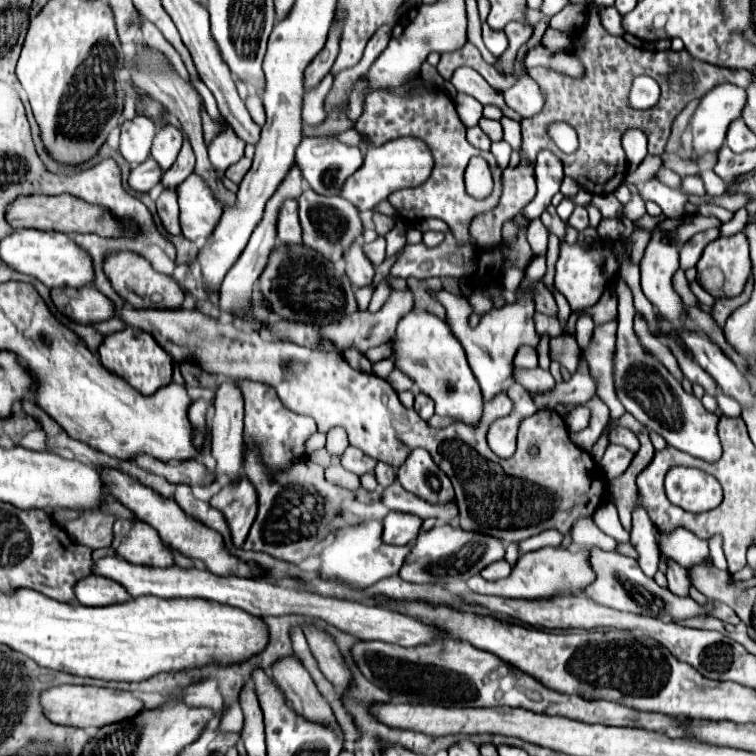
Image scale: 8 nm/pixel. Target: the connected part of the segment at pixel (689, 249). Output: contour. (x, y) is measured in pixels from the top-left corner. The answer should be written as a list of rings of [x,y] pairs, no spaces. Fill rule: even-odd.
[[[714,227],[714,229],[708,229],[708,231],[700,231],[700,233],[696,233],[692,239],[688,239],[688,241],[682,245],[682,249],[680,249],[680,267],[682,267],[682,269],[694,267],[694,265],[698,263],[700,255],[702,255],[702,249],[704,249],[710,241],[714,241],[714,239],[718,239],[718,237],[720,237],[720,229]]]

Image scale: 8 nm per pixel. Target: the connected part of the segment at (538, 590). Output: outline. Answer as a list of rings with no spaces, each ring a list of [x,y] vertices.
[[[542,547],[530,553],[520,555],[518,563],[512,567],[510,579],[498,579],[498,581],[486,581],[480,575],[468,579],[468,587],[474,593],[482,595],[500,595],[510,599],[544,599],[544,597],[556,597],[564,591],[578,593],[584,591],[594,581],[594,571],[590,565],[590,553],[588,551],[568,551],[564,547]]]

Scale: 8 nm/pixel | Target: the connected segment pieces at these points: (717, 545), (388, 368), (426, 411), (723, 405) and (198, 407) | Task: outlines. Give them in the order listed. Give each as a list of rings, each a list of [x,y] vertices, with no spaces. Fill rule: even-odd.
[[[714,535],[708,540],[708,547],[710,550],[710,557],[714,565],[721,569],[728,571],[728,566],[726,561],[724,561],[725,556],[722,549],[722,538],[720,535]]]
[[[382,359],[382,361],[374,363],[372,373],[378,375],[378,377],[382,377],[382,379],[386,379],[392,373],[392,369],[394,369],[394,361],[392,359]]]
[[[416,393],[414,409],[416,409],[416,413],[418,413],[424,421],[428,421],[428,419],[434,415],[434,401],[432,401],[428,395],[424,395],[424,393]]]
[[[718,395],[718,405],[720,405],[720,411],[724,417],[740,417],[740,413],[742,413],[740,405],[726,395]]]
[[[198,399],[198,401],[192,403],[190,413],[188,413],[192,425],[196,427],[196,439],[194,439],[194,443],[196,443],[198,449],[200,449],[202,443],[204,443],[204,429],[206,429],[206,413],[208,413],[208,405],[210,405],[208,401]]]

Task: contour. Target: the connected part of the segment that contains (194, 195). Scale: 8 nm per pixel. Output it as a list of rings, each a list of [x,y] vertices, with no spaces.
[[[192,173],[184,183],[178,185],[178,203],[182,235],[190,241],[210,237],[220,221],[222,205],[214,199],[212,191],[202,179],[198,179],[198,175]]]

